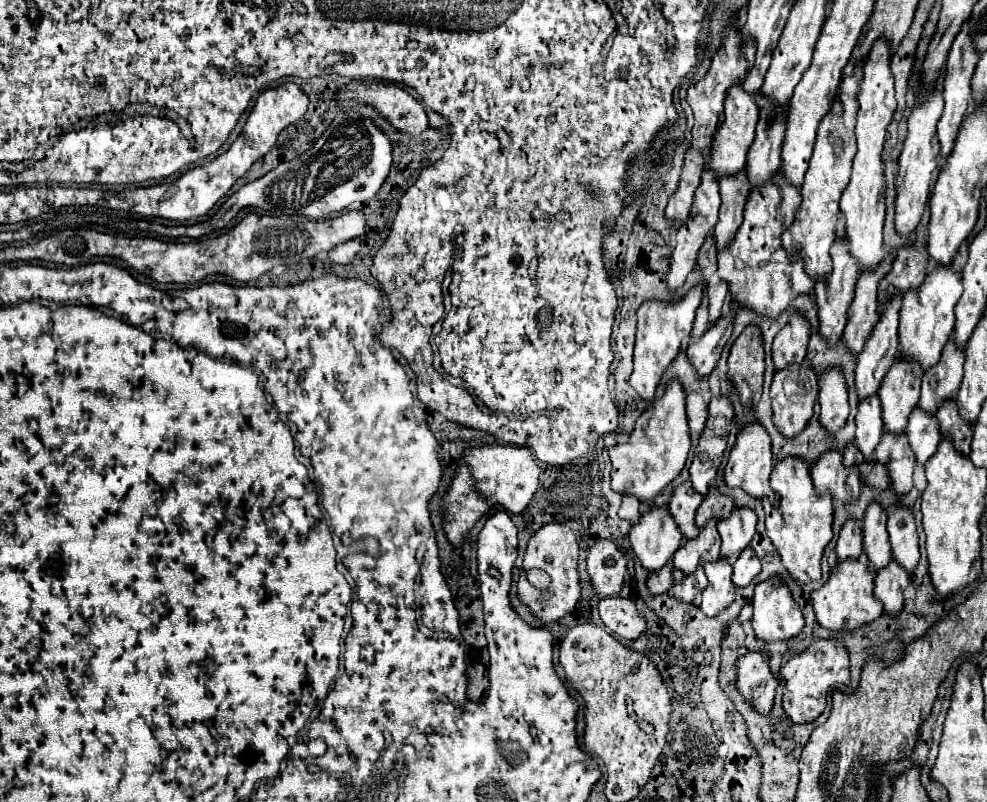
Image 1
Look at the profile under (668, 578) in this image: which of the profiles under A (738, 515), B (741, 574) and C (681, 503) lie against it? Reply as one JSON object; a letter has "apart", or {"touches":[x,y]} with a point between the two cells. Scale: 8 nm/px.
{"A":"apart","B":"apart","C":"apart"}

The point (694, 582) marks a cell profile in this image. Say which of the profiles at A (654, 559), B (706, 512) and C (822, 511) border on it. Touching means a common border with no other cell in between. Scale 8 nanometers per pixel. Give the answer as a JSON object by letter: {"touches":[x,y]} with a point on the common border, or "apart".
{"A":"apart","B":"apart","C":"apart"}

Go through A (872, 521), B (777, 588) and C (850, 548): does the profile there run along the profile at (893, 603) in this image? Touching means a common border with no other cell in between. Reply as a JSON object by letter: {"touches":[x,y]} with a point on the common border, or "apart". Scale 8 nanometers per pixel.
{"A":{"touches":[884,566]},"B":"apart","C":"apart"}

